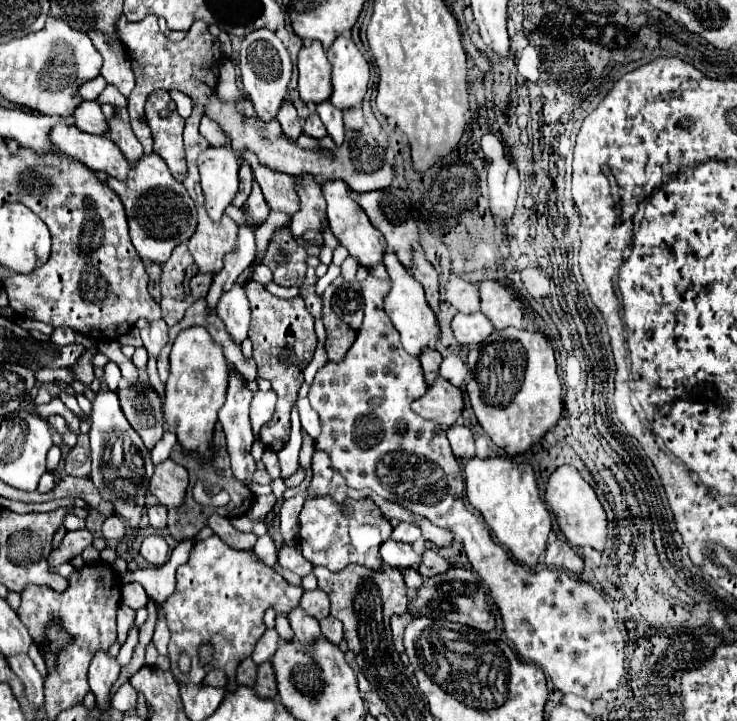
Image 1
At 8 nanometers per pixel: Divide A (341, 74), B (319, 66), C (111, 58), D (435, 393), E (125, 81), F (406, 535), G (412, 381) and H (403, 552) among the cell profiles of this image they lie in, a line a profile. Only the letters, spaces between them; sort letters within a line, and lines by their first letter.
A
B
C E
D
F
G
H

